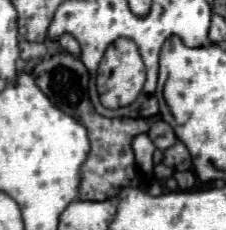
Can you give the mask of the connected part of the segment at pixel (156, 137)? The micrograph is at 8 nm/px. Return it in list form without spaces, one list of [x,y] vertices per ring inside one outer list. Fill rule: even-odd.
[[[155,120],[147,132],[147,136],[153,140],[153,144],[159,148],[159,150],[167,150],[169,146],[173,146],[177,142],[173,130],[169,124],[165,124],[163,120]]]

